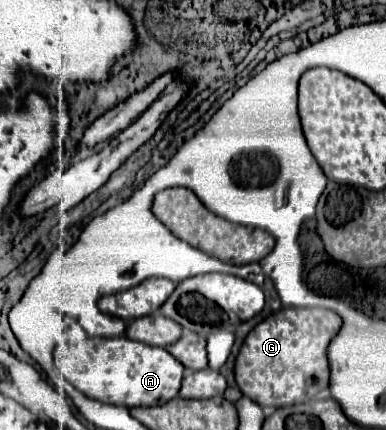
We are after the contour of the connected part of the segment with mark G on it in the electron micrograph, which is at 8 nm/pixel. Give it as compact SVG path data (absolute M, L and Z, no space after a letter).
M281 308L265 318L245 338L235 360L235 380L243 396L273 408L309 398L309 378L329 378L327 346L341 324L335 312L323 308Z

